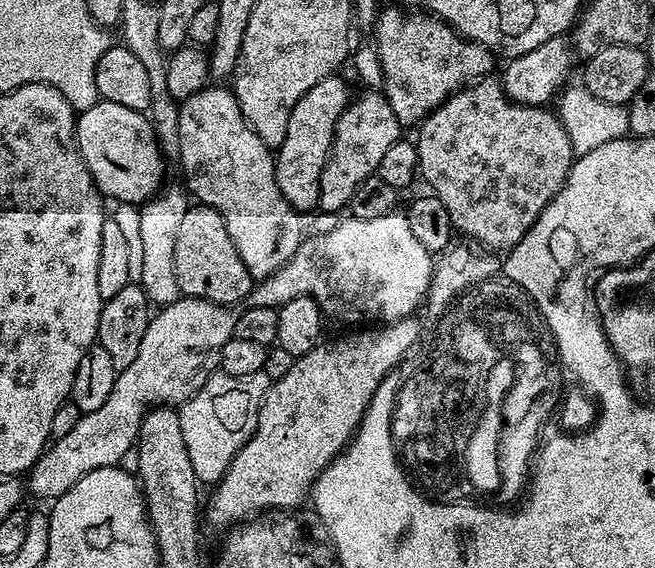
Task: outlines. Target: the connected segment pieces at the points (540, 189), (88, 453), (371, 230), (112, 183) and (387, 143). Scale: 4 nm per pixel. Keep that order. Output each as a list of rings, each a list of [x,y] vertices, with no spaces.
[[[485,78],[478,81],[477,84],[471,84],[469,88],[454,93],[449,100],[443,100],[427,118],[420,121],[418,125],[420,133],[414,136],[420,163],[419,175],[432,187],[429,188],[431,195],[436,196],[438,202],[442,202],[442,206],[446,206],[446,210],[450,213],[453,229],[461,237],[475,240],[477,244],[488,250],[497,250],[496,248],[510,250],[526,235],[530,226],[534,226],[534,222],[540,217],[542,210],[546,210],[548,203],[556,197],[558,190],[566,182],[568,172],[572,169],[574,153],[570,146],[570,138],[566,138],[566,130],[562,126],[559,115],[555,111],[547,112],[548,110],[547,107],[535,104],[515,104],[505,94],[503,83],[499,79]]]
[[[184,296],[172,304],[163,305],[157,312],[160,313],[157,316],[155,313],[149,319],[146,334],[142,337],[134,362],[117,371],[114,390],[110,390],[110,398],[106,398],[106,402],[102,402],[98,410],[83,413],[78,426],[74,426],[74,430],[70,430],[66,438],[52,440],[32,465],[26,476],[28,479],[26,488],[27,491],[29,488],[38,499],[54,502],[59,496],[66,494],[66,490],[70,490],[70,486],[74,486],[78,478],[90,474],[90,470],[117,467],[123,457],[133,451],[136,438],[140,434],[142,418],[148,409],[185,404],[191,396],[198,394],[198,390],[202,390],[206,381],[219,369],[222,346],[226,346],[226,342],[235,337],[237,313],[229,305]]]
[[[403,211],[382,214],[382,218],[345,218],[329,232],[310,236],[301,239],[294,258],[290,258],[286,266],[253,287],[252,306],[279,309],[280,305],[290,302],[290,298],[309,296],[318,302],[322,314],[331,323],[333,320],[336,324],[356,324],[352,326],[383,326],[411,317],[412,311],[423,305],[430,286],[434,256],[426,250],[426,246],[422,246],[422,242],[418,242]]]
[[[97,100],[94,106],[76,117],[76,145],[94,178],[96,189],[109,201],[121,200],[124,204],[139,206],[151,200],[165,183],[165,161],[160,141],[156,139],[156,129],[145,113],[130,110],[130,106]]]
[[[364,90],[360,97],[353,99],[338,118],[336,133],[324,164],[320,179],[319,211],[336,212],[347,209],[350,198],[366,178],[377,175],[386,150],[402,138],[402,125],[399,118],[390,110],[390,102],[383,91]]]

